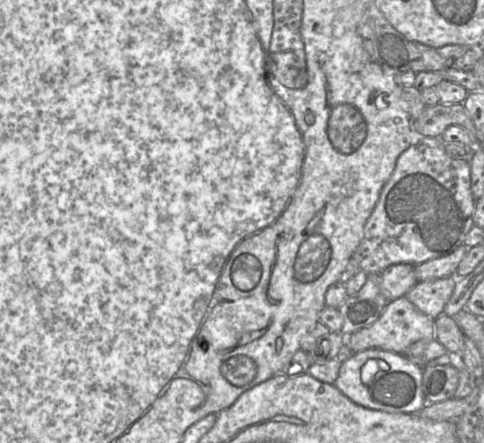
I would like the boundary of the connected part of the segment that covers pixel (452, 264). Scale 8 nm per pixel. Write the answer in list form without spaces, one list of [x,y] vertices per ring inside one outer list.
[[[462,244],[447,256],[431,259],[416,265],[414,272],[417,281],[422,282],[438,278],[454,277],[467,251],[468,247]]]

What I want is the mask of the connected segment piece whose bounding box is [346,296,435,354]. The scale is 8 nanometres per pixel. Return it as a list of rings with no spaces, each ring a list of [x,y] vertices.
[[[406,296],[388,301],[379,318],[370,326],[346,336],[346,343],[354,353],[378,348],[404,354],[415,342],[435,337],[434,319],[419,311]]]

